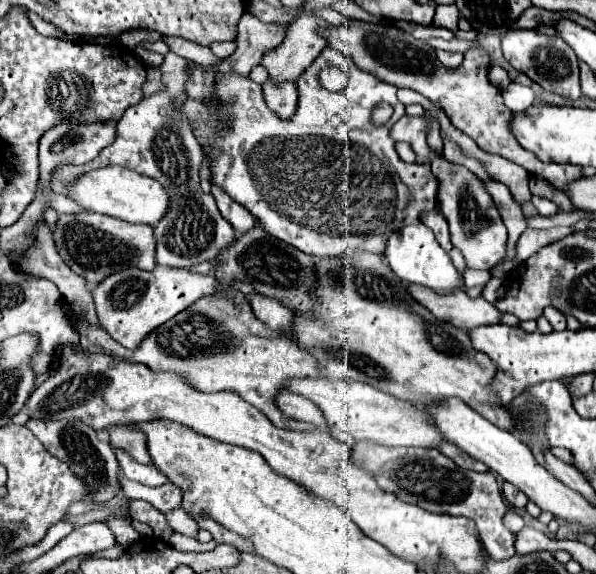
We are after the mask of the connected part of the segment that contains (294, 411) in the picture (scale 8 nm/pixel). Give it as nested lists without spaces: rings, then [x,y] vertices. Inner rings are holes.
[[[279,391],[279,395],[275,395],[275,405],[281,409],[281,413],[289,419],[297,419],[297,421],[307,421],[313,423],[317,427],[325,427],[325,417],[323,413],[305,397],[289,393],[289,391]]]

